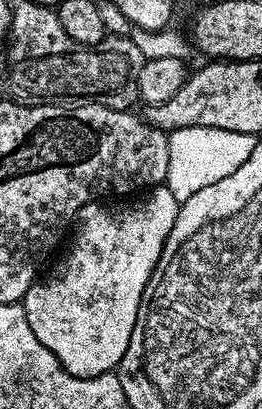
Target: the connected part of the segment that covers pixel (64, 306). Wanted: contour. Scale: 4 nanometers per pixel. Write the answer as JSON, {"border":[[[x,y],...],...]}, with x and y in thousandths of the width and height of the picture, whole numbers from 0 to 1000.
{"border":[[[592,457],[523,487],[466,487],[447,496],[344,494],[298,518],[290,557],[279,562],[279,570],[286,567],[282,592],[267,599],[267,621],[252,628],[252,650],[237,658],[237,677],[191,677],[179,687],[149,682],[84,726],[76,743],[107,780],[107,800],[122,800],[122,819],[137,819],[137,829],[153,829],[153,839],[168,839],[168,848],[183,848],[183,858],[198,858],[198,868],[214,868],[214,878],[229,878],[229,888],[275,917],[363,922],[385,912],[447,905],[450,890],[473,878],[473,858],[489,858],[489,839],[504,829],[504,809],[519,800],[519,770],[534,760],[534,731],[550,721],[550,702],[565,702],[565,682],[588,655],[603,650],[603,636],[626,614],[626,594],[656,565],[656,545],[672,545],[683,499],[672,477],[656,477],[656,467],[630,457]]]}

